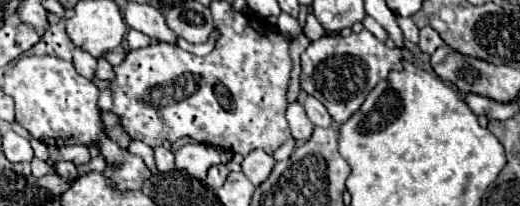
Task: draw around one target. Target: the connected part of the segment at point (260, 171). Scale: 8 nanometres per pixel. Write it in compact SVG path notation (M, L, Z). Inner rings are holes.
M256 149L256 151L252 151L252 153L248 153L248 155L244 157L244 161L242 161L242 171L244 171L244 175L250 179L250 183L252 183L254 187L258 187L260 183L264 183L264 181L268 179L268 175L270 175L274 163L276 163L276 161L272 159L272 155L268 155L268 153Z

